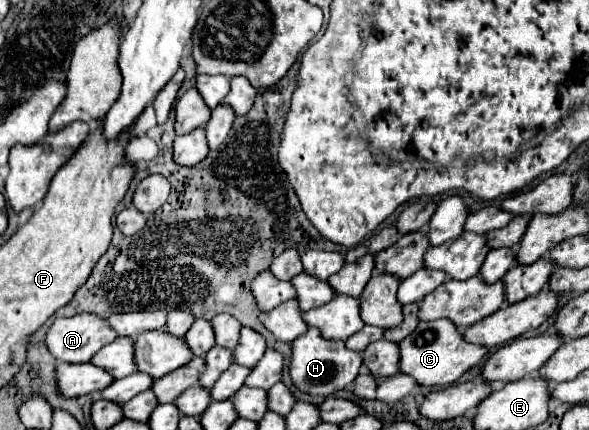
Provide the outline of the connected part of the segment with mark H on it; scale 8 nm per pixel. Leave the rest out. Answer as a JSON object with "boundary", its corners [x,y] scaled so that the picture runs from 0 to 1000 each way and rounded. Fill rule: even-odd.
{"boundary":[[[525,760],[518,779],[497,793],[497,830],[494,830],[491,867],[508,909],[528,919],[562,919],[599,891],[599,881],[610,872],[613,849],[616,849],[613,821],[589,812],[586,793],[545,788],[545,770],[538,770],[538,760]]]}

